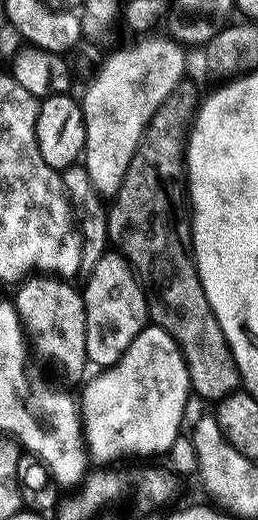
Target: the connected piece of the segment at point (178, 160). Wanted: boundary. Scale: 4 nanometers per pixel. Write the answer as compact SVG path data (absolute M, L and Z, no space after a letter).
M183 79L176 86L175 90L169 95L169 99L165 99L165 103L161 103L161 107L157 107L157 111L153 115L153 119L147 124L143 131L143 137L139 140L137 151L133 155L133 159L129 163L129 171L125 171L125 179L121 183L119 192L115 194L113 200L110 202L111 210L107 213L107 233L106 236L116 241L118 252L122 253L127 258L128 263L132 269L135 270L136 277L139 278L146 294L147 294L147 312L150 320L154 322L158 328L163 329L169 336L174 339L178 345L179 350L183 353L183 358L187 360L187 374L191 377L191 387L194 396L204 397L210 403L218 403L227 397L229 394L236 392L240 388L241 382L239 379L239 368L231 354L229 343L225 339L225 335L221 331L221 327L217 323L217 319L213 315L213 307L209 307L209 299L205 299L205 287L201 287L201 279L199 272L195 266L195 258L193 256L193 249L191 246L191 226L193 224L192 218L189 216L189 201L188 193L189 186L187 183L187 138L191 136L191 126L195 124L195 115L201 104L201 92L189 79Z

